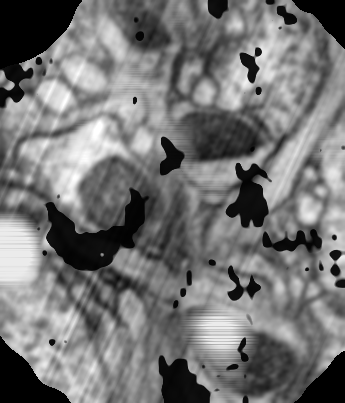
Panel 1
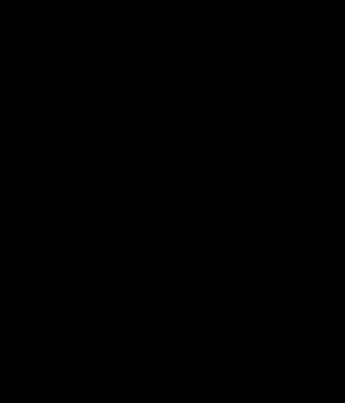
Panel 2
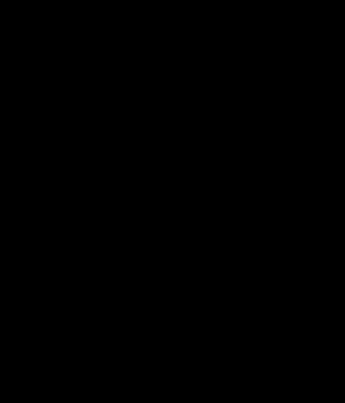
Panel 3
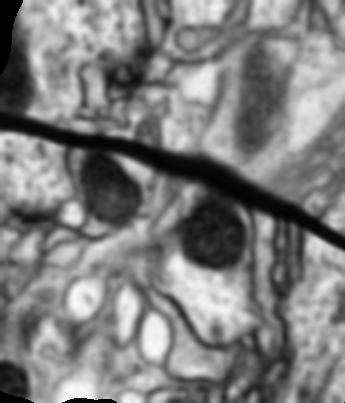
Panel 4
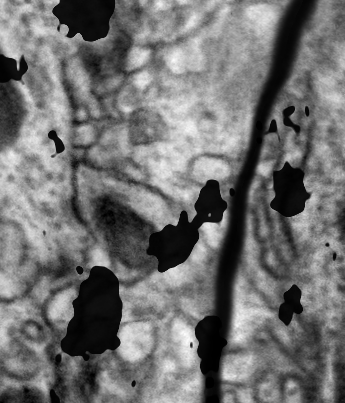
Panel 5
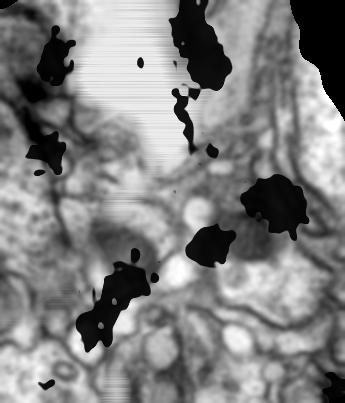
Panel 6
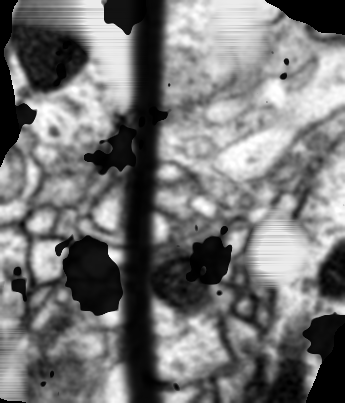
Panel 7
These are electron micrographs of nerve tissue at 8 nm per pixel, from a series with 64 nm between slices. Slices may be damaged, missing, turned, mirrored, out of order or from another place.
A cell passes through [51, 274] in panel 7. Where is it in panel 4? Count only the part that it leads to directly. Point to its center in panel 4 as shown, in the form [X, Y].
[28, 253]

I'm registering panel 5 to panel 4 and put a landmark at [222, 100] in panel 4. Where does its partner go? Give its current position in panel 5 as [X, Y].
[213, 64]

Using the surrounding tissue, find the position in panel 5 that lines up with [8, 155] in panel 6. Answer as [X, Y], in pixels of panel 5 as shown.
[42, 108]

